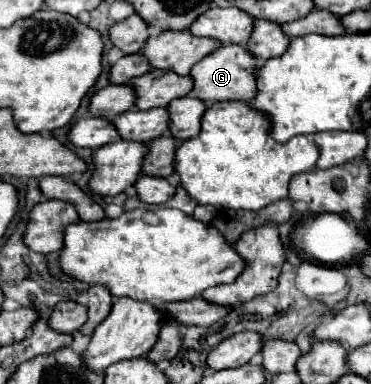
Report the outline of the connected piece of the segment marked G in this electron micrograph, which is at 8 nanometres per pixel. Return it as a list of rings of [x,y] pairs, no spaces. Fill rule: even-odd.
[[[226,44],[216,48],[212,54],[196,62],[190,70],[190,76],[194,80],[194,96],[202,102],[222,102],[222,100],[238,100],[238,102],[250,102],[256,96],[256,78],[254,78],[254,58],[244,46]]]

